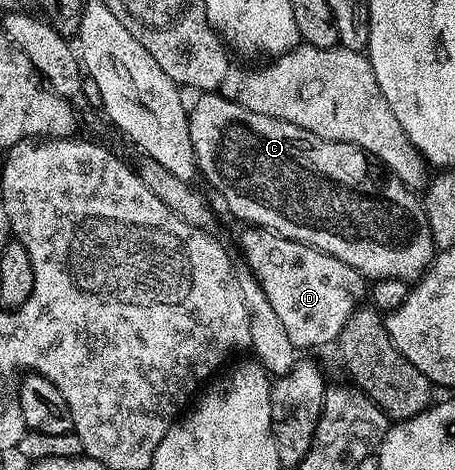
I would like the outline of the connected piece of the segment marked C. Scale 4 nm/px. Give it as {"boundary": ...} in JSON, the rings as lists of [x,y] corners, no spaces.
{"boundary":[[[201,92],[196,102],[191,102],[188,109],[188,127],[190,129],[190,143],[194,147],[196,156],[196,168],[201,178],[205,177],[213,185],[215,192],[220,194],[226,201],[227,212],[233,214],[243,224],[248,227],[258,229],[268,229],[271,233],[282,235],[286,239],[301,241],[307,245],[313,245],[316,249],[321,249],[324,253],[334,255],[342,259],[350,267],[354,267],[358,272],[364,274],[368,279],[379,279],[386,277],[397,277],[407,283],[415,282],[424,276],[429,265],[432,264],[433,257],[438,250],[432,241],[428,220],[424,214],[424,206],[421,198],[407,185],[401,181],[388,169],[384,168],[379,161],[373,159],[364,150],[350,141],[331,141],[322,139],[294,123],[286,123],[282,119],[274,119],[270,115],[258,115],[258,111],[250,111],[230,99],[220,96],[219,92]]]}

